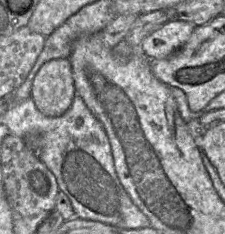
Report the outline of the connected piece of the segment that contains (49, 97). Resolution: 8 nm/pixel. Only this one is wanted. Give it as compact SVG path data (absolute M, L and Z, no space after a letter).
M69 58L46 62L35 76L31 99L44 115L63 115L71 107L75 95Z

